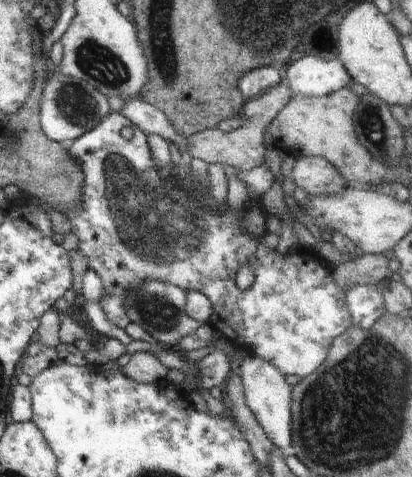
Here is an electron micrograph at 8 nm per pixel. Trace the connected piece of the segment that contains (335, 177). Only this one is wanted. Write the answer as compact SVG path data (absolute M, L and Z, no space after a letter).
M312 155L302 156L290 175L308 196L330 196L344 190L346 184L328 160Z

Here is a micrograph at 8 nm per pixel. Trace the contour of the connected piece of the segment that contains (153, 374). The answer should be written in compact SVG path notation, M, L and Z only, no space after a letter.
M139 351L132 355L130 362L122 368L123 372L136 382L145 384L164 383L169 370L156 354Z

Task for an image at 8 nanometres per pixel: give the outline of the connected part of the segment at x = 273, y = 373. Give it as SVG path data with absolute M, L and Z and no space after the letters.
M248 355L241 361L239 376L244 390L246 406L256 416L256 420L266 432L266 436L273 446L280 451L292 446L290 406L292 387L285 380L285 377L272 366L271 362L264 362L258 356Z

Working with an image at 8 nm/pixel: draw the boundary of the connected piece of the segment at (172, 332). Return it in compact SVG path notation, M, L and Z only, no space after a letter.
M146 280L124 296L124 312L130 322L137 324L160 344L178 349L178 342L200 327L200 323L186 314L186 291L160 280Z

